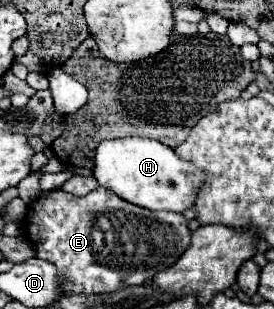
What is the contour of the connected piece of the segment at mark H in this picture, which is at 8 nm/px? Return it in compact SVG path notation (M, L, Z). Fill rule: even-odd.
M127 137L103 141L97 147L95 179L101 187L113 191L121 199L151 209L151 211L177 211L183 213L195 205L201 185L205 185L205 173L195 165L189 165L177 153L155 139Z

